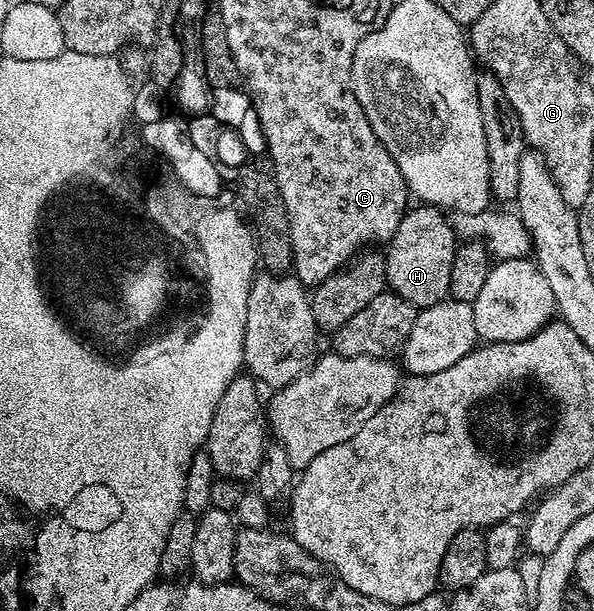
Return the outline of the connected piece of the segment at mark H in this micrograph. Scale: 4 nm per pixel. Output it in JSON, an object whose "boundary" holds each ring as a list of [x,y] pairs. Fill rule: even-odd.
{"boundary":[[[418,203],[407,208],[406,214],[400,219],[400,227],[396,227],[396,235],[385,246],[384,256],[387,267],[387,281],[389,292],[394,293],[400,299],[412,303],[415,309],[427,309],[436,303],[447,300],[450,297],[450,280],[452,279],[452,259],[456,252],[456,234],[454,226],[448,220],[443,210]]]}

